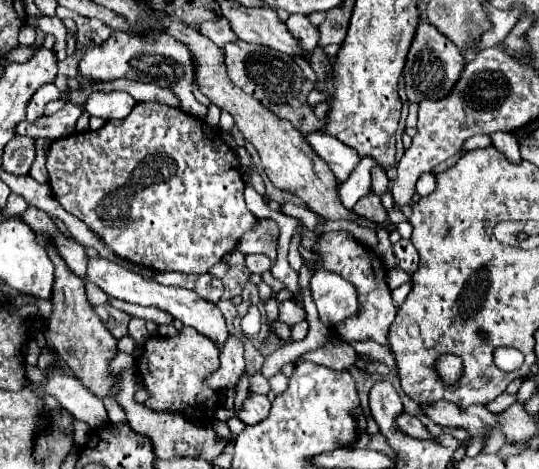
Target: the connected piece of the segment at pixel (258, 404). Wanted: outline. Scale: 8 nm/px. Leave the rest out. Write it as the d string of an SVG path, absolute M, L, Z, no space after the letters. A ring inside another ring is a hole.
M250 394L242 408L236 412L236 416L244 422L244 424L258 424L260 420L264 420L270 412L270 400L268 396L262 394Z

